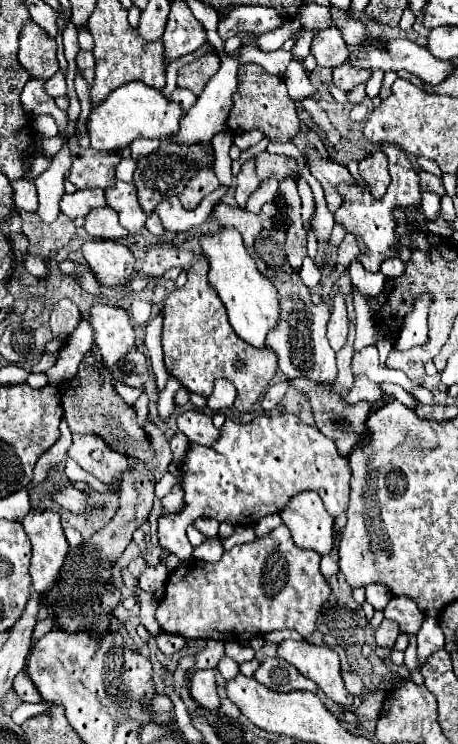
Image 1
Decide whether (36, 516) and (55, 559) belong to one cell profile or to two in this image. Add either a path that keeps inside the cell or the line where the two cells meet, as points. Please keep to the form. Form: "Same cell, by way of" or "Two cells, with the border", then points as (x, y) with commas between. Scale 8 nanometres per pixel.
Same cell, by way of (48, 538)

